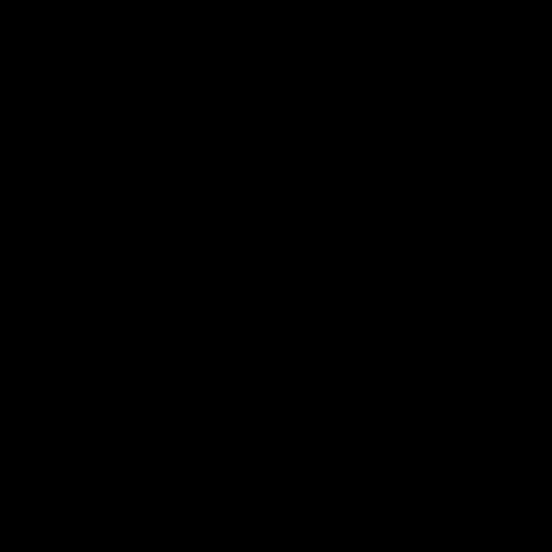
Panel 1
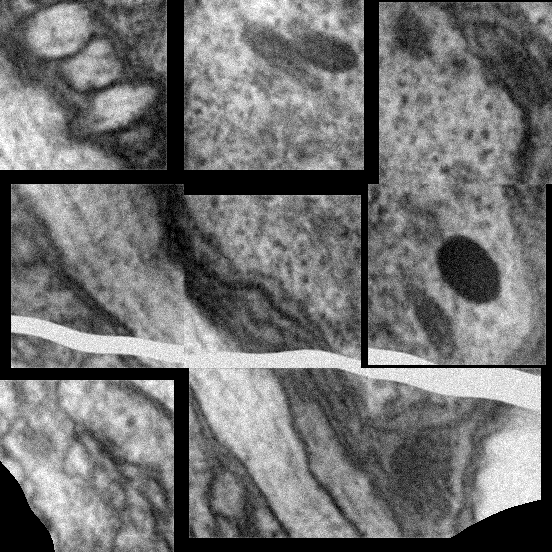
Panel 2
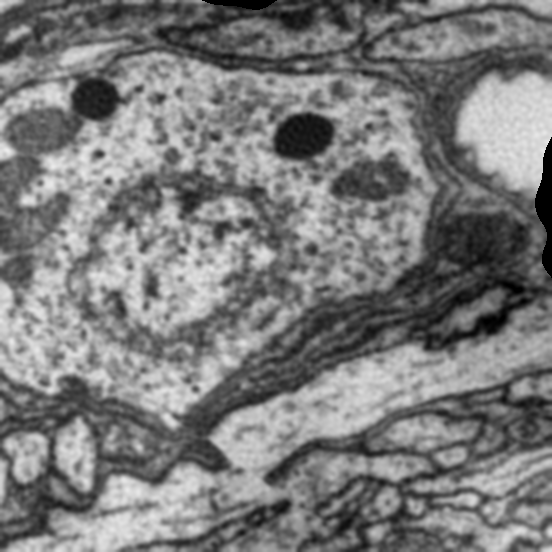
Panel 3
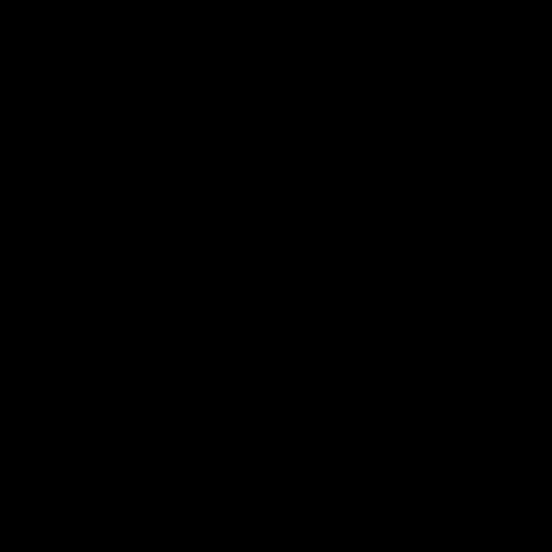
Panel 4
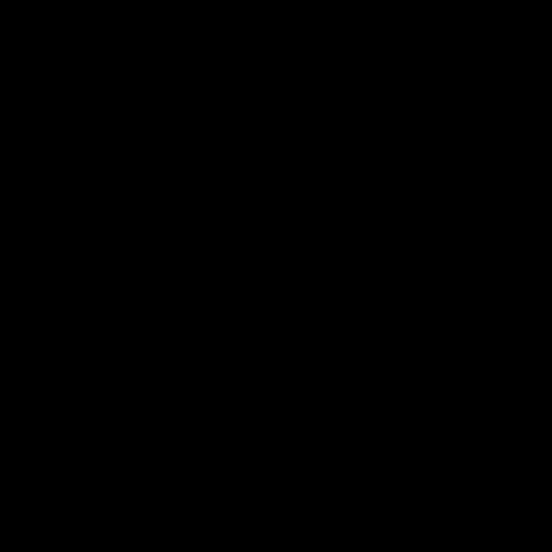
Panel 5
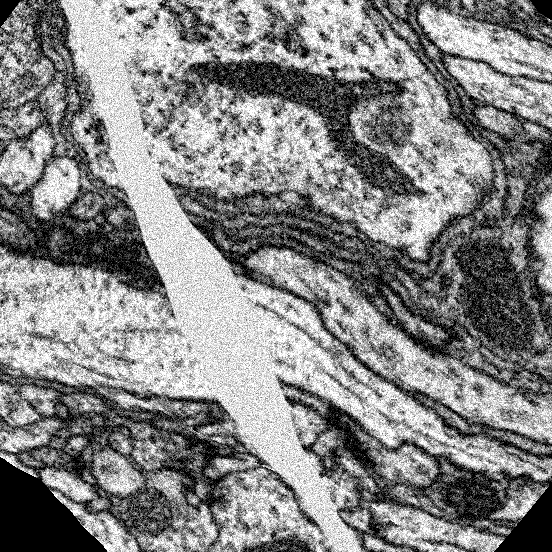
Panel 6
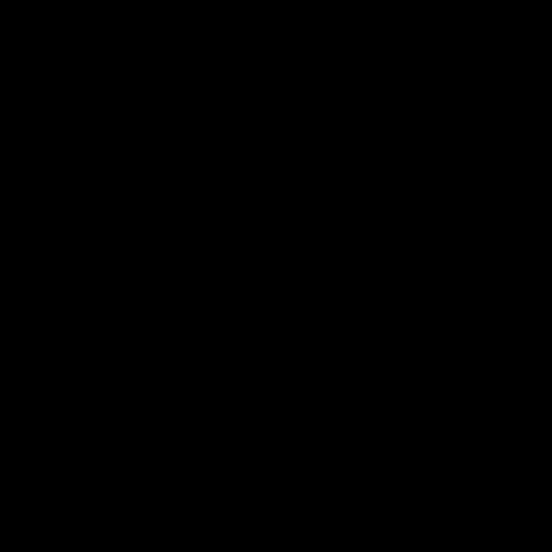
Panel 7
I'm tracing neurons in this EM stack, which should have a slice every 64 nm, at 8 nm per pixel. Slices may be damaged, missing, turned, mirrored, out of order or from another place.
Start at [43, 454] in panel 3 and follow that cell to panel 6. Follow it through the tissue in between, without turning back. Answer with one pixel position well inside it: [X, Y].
[20, 167]

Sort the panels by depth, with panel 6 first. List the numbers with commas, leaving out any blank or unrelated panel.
6, 2, 3

